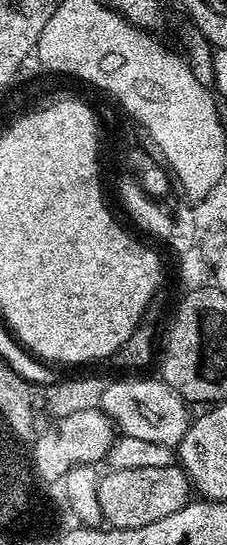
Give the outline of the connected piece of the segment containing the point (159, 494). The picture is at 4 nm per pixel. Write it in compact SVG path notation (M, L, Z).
M176 464L149 466L142 470L108 470L101 475L98 486L98 502L102 506L104 520L113 528L150 526L150 522L170 518L170 514L182 510L193 496L188 473Z

